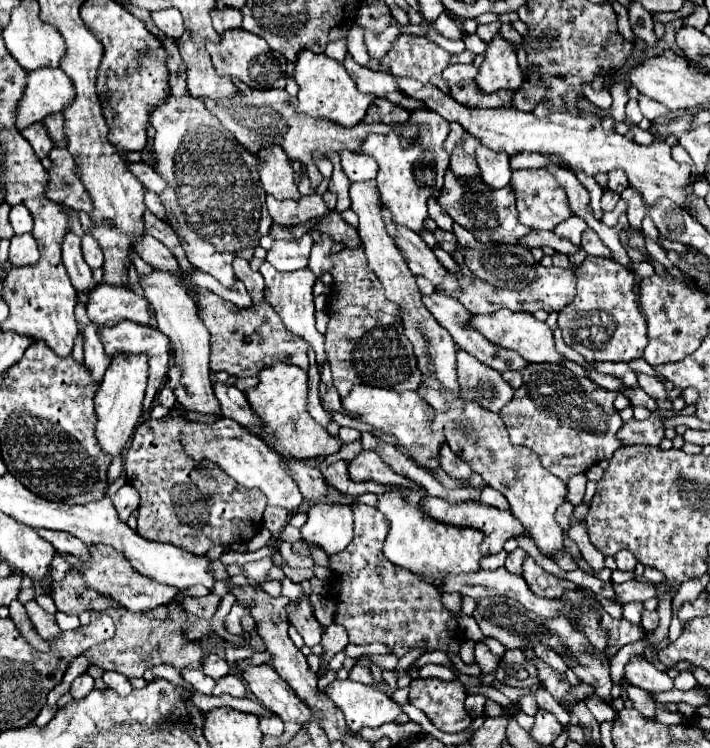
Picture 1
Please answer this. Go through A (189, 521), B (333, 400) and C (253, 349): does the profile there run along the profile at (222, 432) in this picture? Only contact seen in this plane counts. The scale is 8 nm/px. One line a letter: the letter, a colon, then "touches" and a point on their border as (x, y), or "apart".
A: touches (241, 483)
B: apart
C: apart

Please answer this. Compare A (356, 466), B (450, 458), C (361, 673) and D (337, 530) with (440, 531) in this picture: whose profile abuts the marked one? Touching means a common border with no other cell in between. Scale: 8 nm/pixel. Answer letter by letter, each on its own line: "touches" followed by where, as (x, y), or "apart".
A: touches (405, 487)
B: apart
C: apart
D: apart

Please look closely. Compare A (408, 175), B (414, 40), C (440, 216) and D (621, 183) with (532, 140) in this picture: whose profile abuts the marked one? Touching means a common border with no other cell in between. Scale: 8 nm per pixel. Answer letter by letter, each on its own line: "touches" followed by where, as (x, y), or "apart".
A: touches (437, 113)
B: touches (413, 79)
C: apart
D: touches (624, 172)

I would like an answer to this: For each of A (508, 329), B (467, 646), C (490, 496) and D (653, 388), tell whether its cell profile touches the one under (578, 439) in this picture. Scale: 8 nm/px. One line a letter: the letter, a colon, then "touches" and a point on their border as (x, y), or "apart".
A: touches (544, 362)
B: apart
C: apart
D: apart

